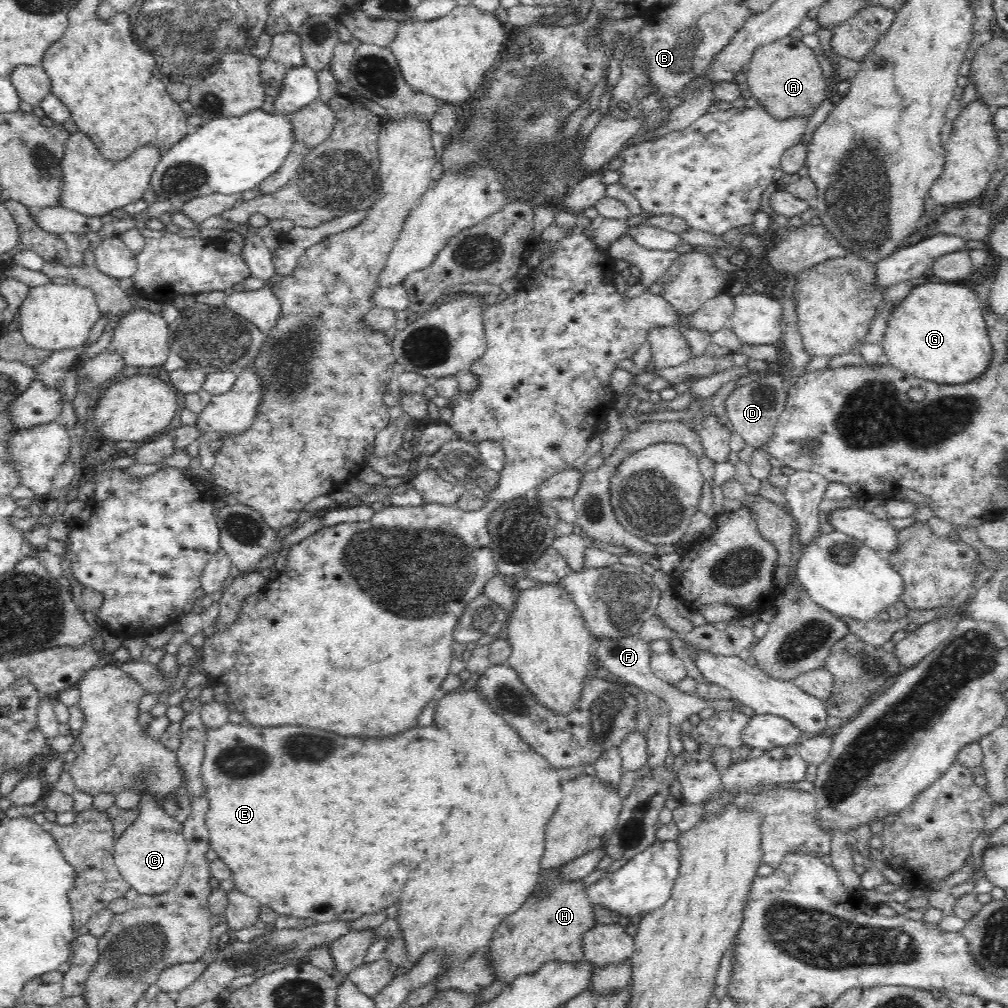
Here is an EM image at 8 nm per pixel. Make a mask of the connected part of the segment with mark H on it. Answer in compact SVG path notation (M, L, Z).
M559 868L546 870L548 876L542 876L542 885L548 883L548 887L552 887L552 892L548 896L541 898L541 896L533 894L526 901L526 904L520 907L520 910L504 918L492 933L492 938L489 940L490 944L488 944L487 960L489 960L489 967L495 976L495 981L502 982L504 987L512 984L517 977L536 974L548 962L563 962L572 966L578 966L580 962L583 962L583 936L588 930L592 930L596 926L593 917L594 908L589 905L587 891L584 889L581 880L559 882L557 880L558 871Z

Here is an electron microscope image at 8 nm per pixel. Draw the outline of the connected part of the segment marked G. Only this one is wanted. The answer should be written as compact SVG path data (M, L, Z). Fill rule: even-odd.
M929 282L912 287L911 290L898 302L894 304L893 309L889 312L887 319L885 319L886 330L881 341L881 346L885 352L885 360L895 366L897 369L907 375L914 375L918 378L923 378L932 382L937 382L943 385L951 385L956 383L968 382L970 379L979 377L979 374L984 372L986 365L989 363L991 357L992 344L988 337L988 328L986 319L984 318L984 310L982 310L982 301L978 297L978 292L970 290L961 283L957 282Z

